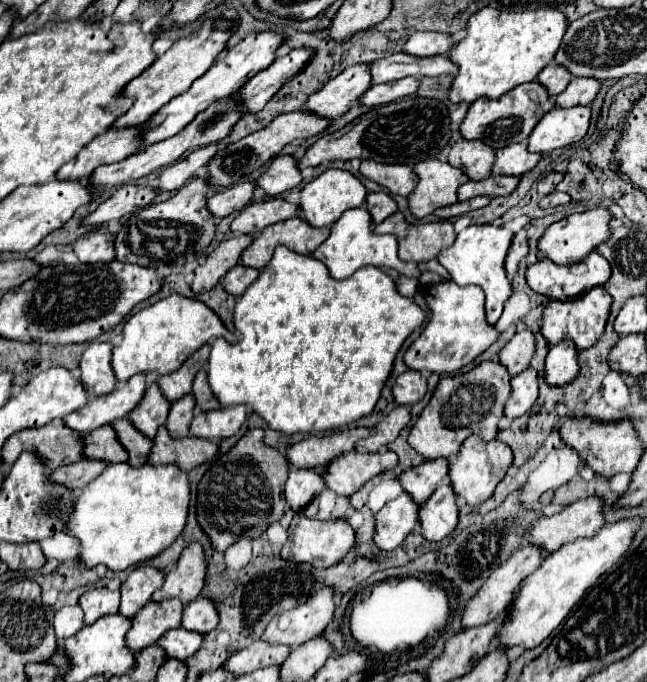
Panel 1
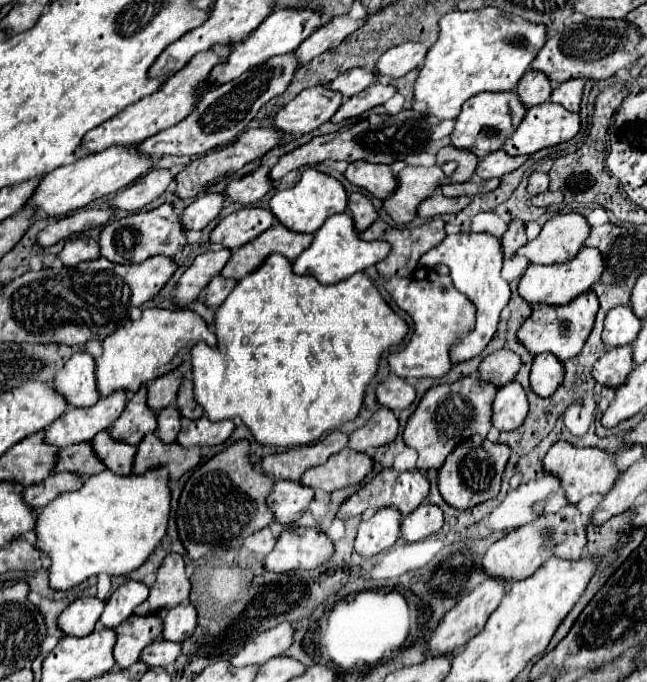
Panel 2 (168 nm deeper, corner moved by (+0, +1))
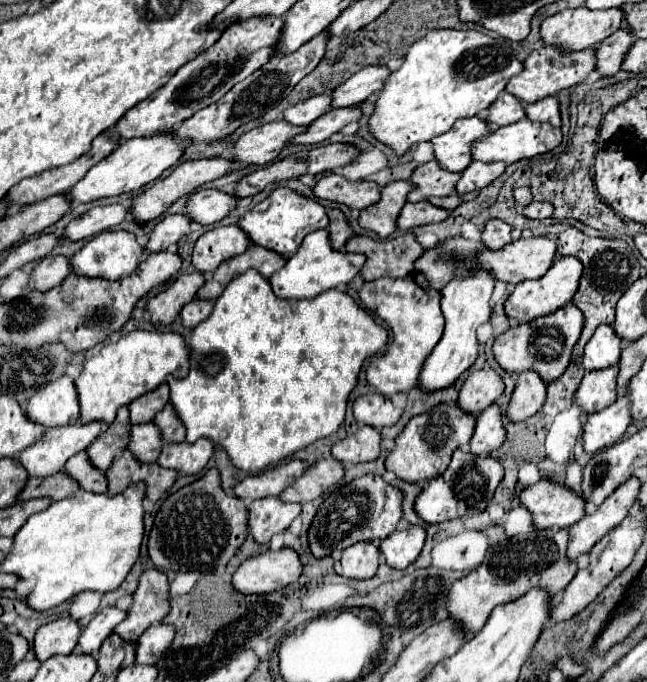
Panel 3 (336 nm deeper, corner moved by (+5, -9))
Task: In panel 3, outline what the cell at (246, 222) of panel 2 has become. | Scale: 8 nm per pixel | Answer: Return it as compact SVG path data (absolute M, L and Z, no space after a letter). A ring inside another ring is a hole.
M238 225L214 227L198 237L192 253L192 263L202 273L214 273L222 261L240 255L248 247L250 237Z

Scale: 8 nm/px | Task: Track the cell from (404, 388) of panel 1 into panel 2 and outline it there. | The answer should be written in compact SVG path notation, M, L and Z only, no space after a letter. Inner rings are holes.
M389 375L383 383L375 387L375 397L381 407L387 407L391 411L407 409L415 401L415 387L401 377Z

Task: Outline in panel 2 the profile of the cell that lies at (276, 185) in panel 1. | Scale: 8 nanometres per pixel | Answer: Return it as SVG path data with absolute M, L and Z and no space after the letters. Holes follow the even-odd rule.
M257 167L255 171L251 171L241 179L231 179L225 187L225 197L233 203L243 203L243 205L257 203L269 191L271 179L267 177L267 173L269 167Z

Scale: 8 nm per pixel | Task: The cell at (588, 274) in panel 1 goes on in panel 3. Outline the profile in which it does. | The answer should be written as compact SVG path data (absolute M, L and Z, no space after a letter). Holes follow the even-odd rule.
M574 257L556 259L544 277L532 279L532 281L522 281L516 285L514 293L504 303L506 315L512 319L518 319L518 323L528 323L536 317L542 317L550 311L556 311L558 307L564 307L566 303L572 301L574 291L578 291L580 275L582 275L582 263L578 259L574 259Z

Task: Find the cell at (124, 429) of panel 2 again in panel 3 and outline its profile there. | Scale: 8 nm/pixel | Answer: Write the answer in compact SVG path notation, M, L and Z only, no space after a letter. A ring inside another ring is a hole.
M120 407L116 419L108 425L108 429L86 449L90 461L106 471L106 467L110 467L110 463L114 461L114 455L122 449L126 449L126 443L130 441L130 415L128 415L128 407Z

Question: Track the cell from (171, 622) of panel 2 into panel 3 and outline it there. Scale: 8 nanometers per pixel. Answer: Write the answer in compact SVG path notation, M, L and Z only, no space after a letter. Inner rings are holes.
M154 623L152 627L148 627L136 641L136 663L154 665L158 661L158 657L170 649L174 635L176 635L174 625Z

